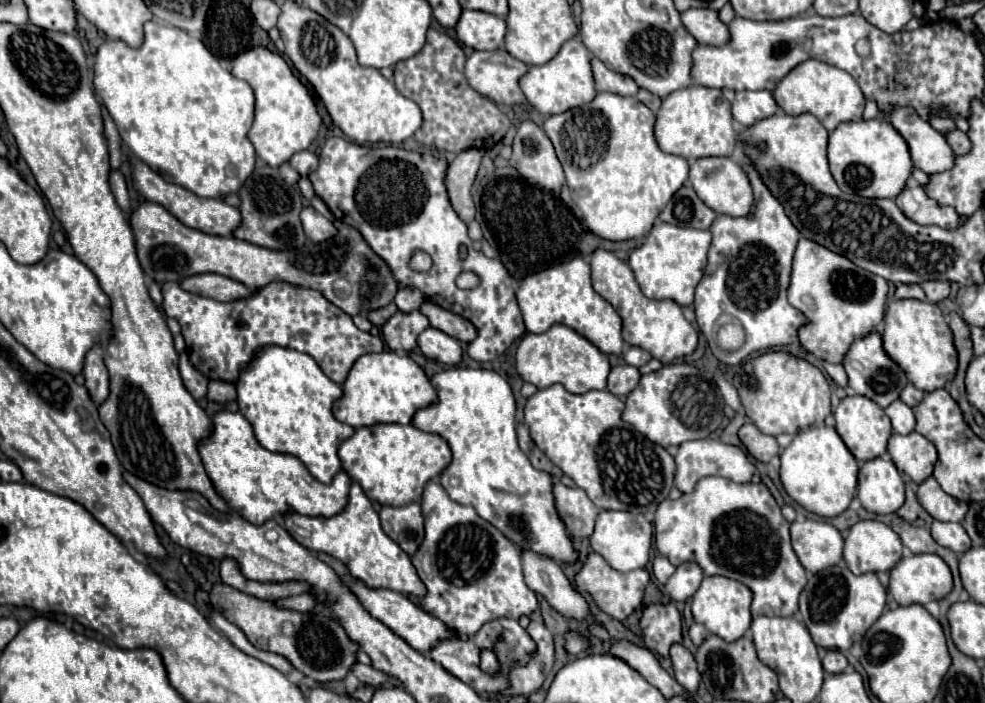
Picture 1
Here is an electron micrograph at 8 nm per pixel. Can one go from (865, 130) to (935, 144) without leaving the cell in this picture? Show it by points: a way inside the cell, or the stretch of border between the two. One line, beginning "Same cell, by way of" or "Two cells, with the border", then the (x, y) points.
Two cells, with the border (880, 116), (881, 119), (889, 121), (897, 130), (897, 133), (905, 139), (909, 146), (909, 153), (911, 154), (911, 161), (914, 166)

